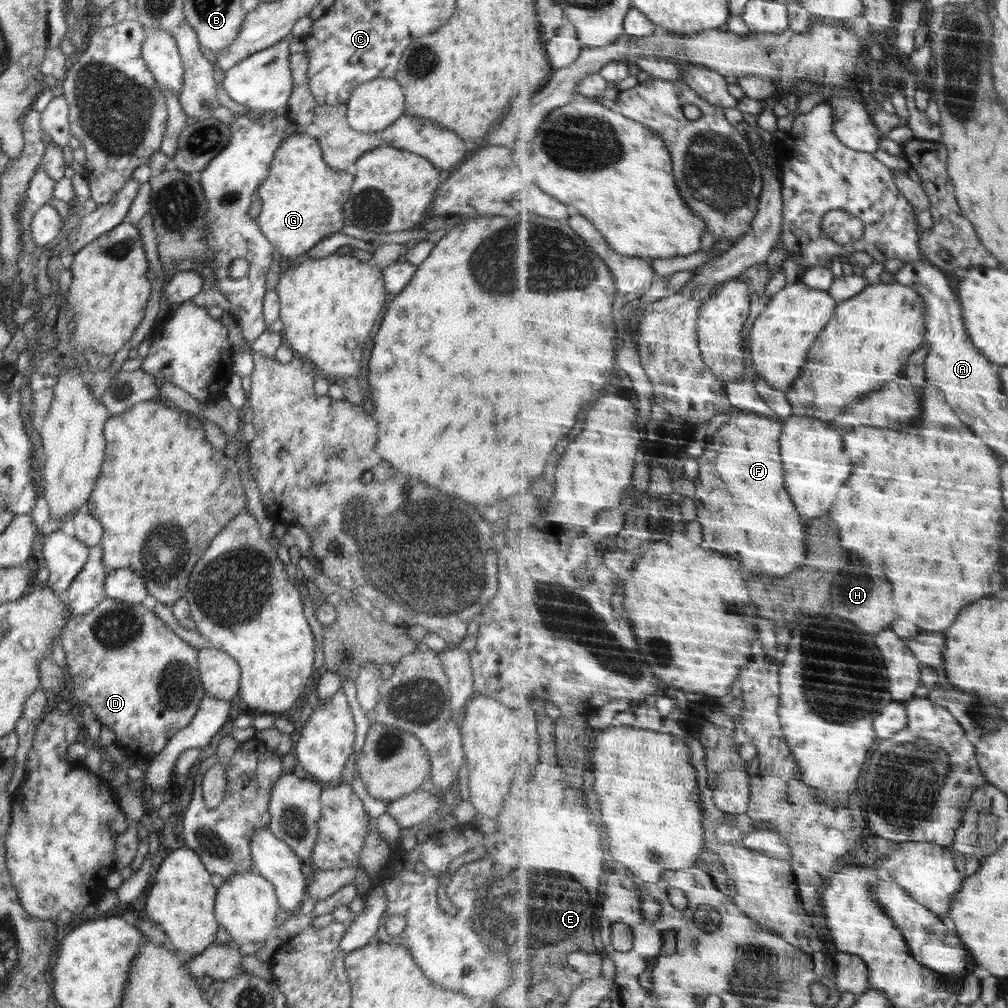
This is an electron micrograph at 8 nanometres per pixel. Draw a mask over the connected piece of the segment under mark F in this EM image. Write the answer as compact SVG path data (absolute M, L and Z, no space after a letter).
M738 408L730 413L731 419L719 428L718 433L708 441L702 456L698 458L699 476L695 481L695 501L698 520L702 524L704 542L708 550L734 556L745 570L754 570L758 575L790 575L808 564L811 548L807 543L807 528L810 520L801 516L787 489L781 451L784 421L776 422L769 416L748 413Z

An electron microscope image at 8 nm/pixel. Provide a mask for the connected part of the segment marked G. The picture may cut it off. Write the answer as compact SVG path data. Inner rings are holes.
M314 131L290 134L282 140L269 164L269 175L260 183L262 212L256 226L276 252L288 258L304 256L328 235L342 232L344 204L351 193L355 175L328 166Z

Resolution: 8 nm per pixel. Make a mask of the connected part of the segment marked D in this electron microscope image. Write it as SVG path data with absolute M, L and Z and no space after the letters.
M106 598L106 600L100 601L98 606L95 606L91 611L88 614L74 615L72 618L68 618L68 624L64 626L64 632L59 638L66 655L67 672L65 673L72 702L80 707L85 706L85 704L90 706L92 712L96 715L96 720L100 720L102 725L108 727L115 734L114 743L122 751L127 750L130 757L150 761L168 744L168 741L176 732L182 730L194 718L200 702L206 696L198 670L199 649L188 645L182 638L176 636L175 632L156 616L154 610L147 608L143 603L132 604Z

